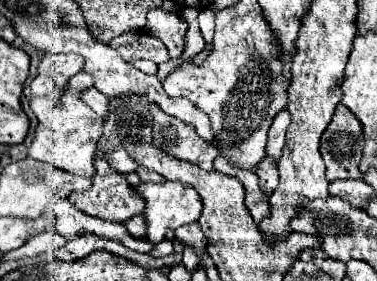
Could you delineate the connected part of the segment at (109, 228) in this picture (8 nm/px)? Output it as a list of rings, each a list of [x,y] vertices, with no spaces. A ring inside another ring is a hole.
[[[68,199],[64,201],[62,209],[56,205],[56,211],[52,215],[56,217],[56,225],[54,227],[66,239],[74,239],[76,235],[84,235],[84,233],[94,233],[94,235],[104,237],[104,239],[120,241],[124,247],[140,253],[149,253],[152,251],[152,247],[154,247],[146,239],[132,237],[124,225],[102,221],[102,219],[96,219],[96,217],[90,217],[90,215],[82,213],[80,209],[72,207],[68,203]]]

